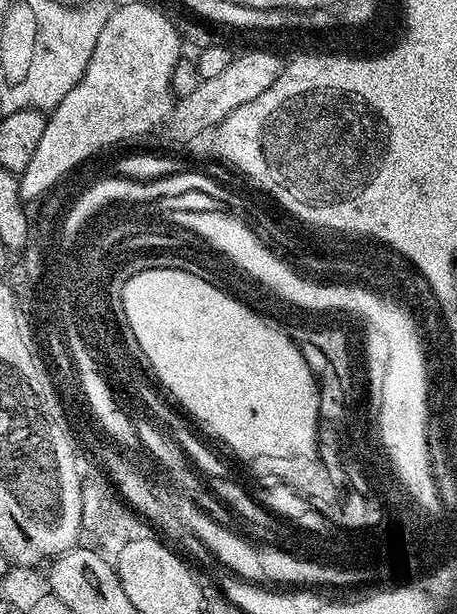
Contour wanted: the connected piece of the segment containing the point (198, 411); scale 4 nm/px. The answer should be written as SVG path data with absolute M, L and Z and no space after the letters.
M184 269L144 270L134 275L130 283L124 285L122 291L122 306L125 308L126 320L134 331L134 339L138 339L138 347L146 355L146 359L156 361L156 369L164 377L164 381L172 384L172 389L180 392L180 398L175 401L179 408L188 412L187 416L198 420L205 430L209 429L224 445L229 445L240 457L254 459L258 455L281 455L286 453L313 456L318 449L318 426L320 423L320 395L317 392L318 382L312 374L312 369L306 363L304 354L289 334L268 329L268 325L260 325L261 320L252 317L252 307L235 301L228 293L223 293L216 285L211 285L201 274L192 274Z

